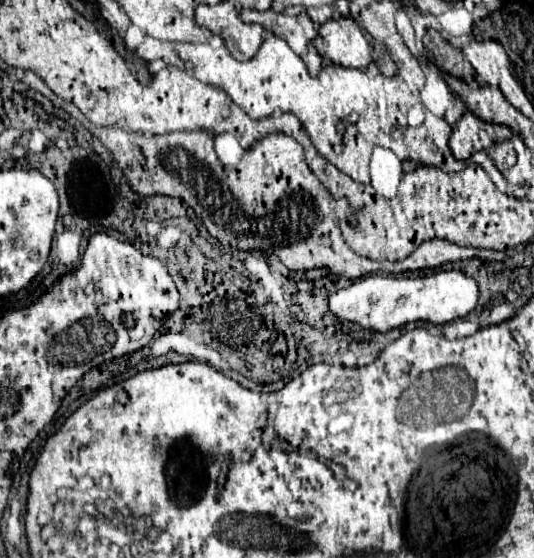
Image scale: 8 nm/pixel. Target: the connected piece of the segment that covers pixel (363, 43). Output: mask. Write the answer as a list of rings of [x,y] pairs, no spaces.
[[[332,19],[318,29],[314,47],[334,65],[364,71],[372,63],[372,37],[354,19]]]

